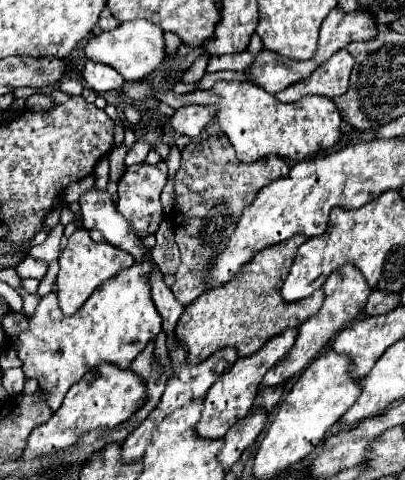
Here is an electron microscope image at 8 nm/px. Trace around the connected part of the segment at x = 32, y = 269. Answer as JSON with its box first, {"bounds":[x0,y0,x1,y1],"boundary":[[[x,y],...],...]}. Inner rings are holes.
{"bounds":[17,256,47,280],"boundary":[[[27,256],[17,266],[17,274],[19,274],[19,278],[37,278],[37,280],[41,280],[47,274],[47,262],[41,262],[41,260],[35,260],[35,258]]]}

